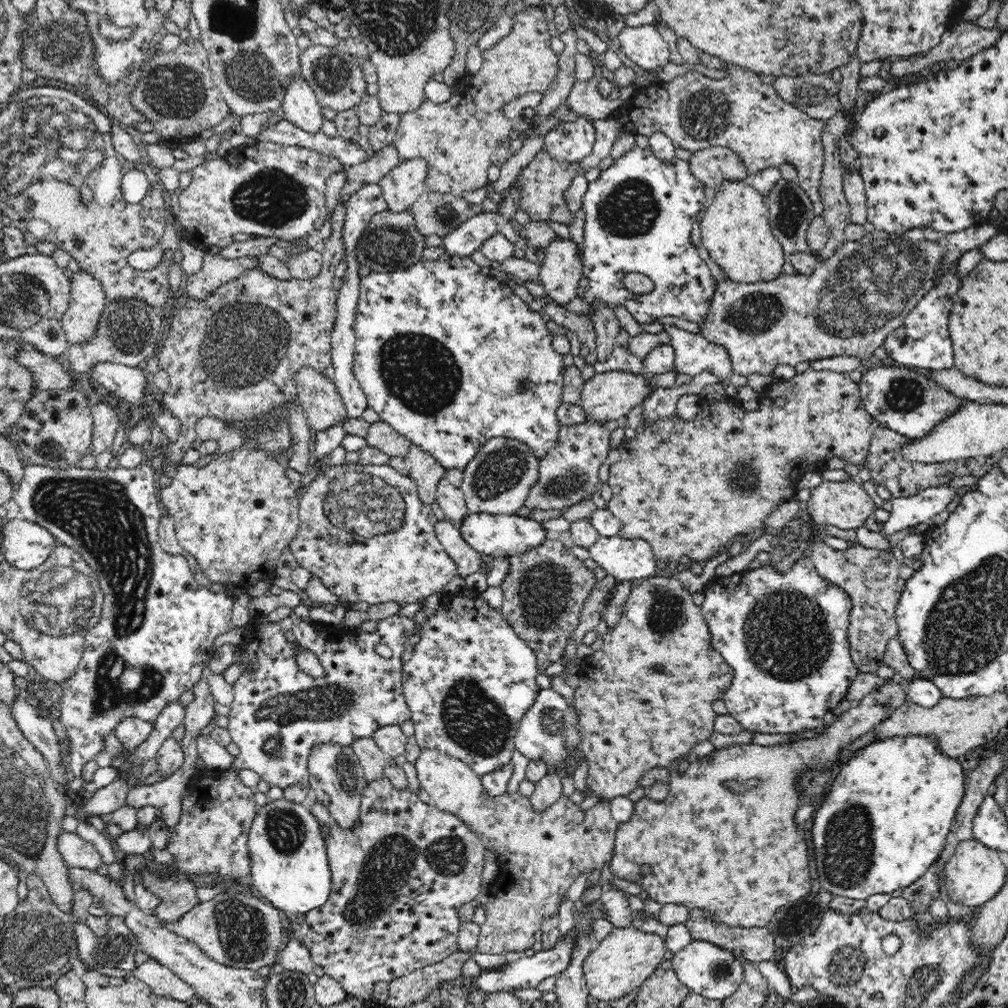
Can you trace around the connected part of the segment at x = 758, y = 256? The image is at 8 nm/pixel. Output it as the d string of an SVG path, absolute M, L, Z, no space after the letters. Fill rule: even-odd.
M726 180L710 203L700 222L701 241L714 263L734 282L772 280L782 274L785 254L772 235L769 208L763 194L745 180Z

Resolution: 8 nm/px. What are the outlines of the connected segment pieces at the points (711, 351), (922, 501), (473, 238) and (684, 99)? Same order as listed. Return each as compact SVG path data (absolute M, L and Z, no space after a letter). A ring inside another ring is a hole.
M662 323L663 330L670 335L670 344L675 351L675 365L670 372L648 374L650 388L672 388L678 374L696 377L706 370L716 374L734 372L724 347L708 342L700 333L679 329L674 325Z
M949 484L932 486L909 498L892 498L892 510L883 528L886 537L900 530L925 523L946 511L955 496L961 496Z
M512 186L509 189L505 190L502 193L503 201L499 204L499 212L489 212L489 213L480 213L479 215L471 216L466 222L463 222L456 230L450 231L450 234L447 234L445 237L442 237L441 246L444 249L444 253L441 255L441 259L446 260L455 256L459 257L470 257L474 250L481 248L481 244L488 240L496 232L502 233L514 247L518 247L524 250L525 258L531 261L532 263L539 264L539 261L535 256L533 256L532 251L530 250L529 241L527 238L520 236L510 225L510 218L513 217L514 212L516 212L516 198L520 198L518 194L518 189L516 186Z
M725 64L728 74L720 79L712 79L708 76L694 71L683 76L675 78L672 82L656 83L655 85L646 85L636 89L634 96L622 105L617 113L606 116L602 119L592 120L592 126L596 131L592 152L581 160L584 173L572 181L570 188L567 190L567 206L573 213L583 205L583 198L588 181L586 171L595 170L600 161L610 154L612 146L619 140L620 135L625 134L635 137L638 135L649 136L653 132L662 132L676 146L696 152L708 148L709 146L723 146L734 151L744 167L747 169L749 176L754 176L766 168L780 168L784 164L792 165L797 170L797 183L806 191L813 204L814 212L817 215L823 213L822 197L819 193L822 169L824 165L825 154L822 142L822 135L827 120L812 118L810 115L803 113L800 109L792 104L786 103L784 99L776 94L776 89L772 84L764 84L760 81L760 74L744 69L740 66Z

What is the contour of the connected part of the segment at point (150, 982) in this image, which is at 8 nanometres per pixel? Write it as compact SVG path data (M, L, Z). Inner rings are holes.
M149 958L135 969L132 975L158 996L188 1001L195 994L188 983L157 960Z

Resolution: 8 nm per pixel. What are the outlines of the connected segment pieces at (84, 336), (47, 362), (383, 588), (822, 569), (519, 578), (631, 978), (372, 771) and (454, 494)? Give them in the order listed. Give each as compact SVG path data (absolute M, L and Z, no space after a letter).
M86 271L73 274L70 302L62 324L70 345L87 343L97 331L103 310L108 304L102 285Z
M20 348L15 360L31 374L36 391L63 390L74 386L73 376L62 368L62 364L38 350L26 352Z
M344 462L337 466L322 466L317 477L307 485L305 493L299 498L300 528L296 538L291 542L291 551L296 559L297 566L309 570L314 578L320 579L334 595L346 602L360 607L375 605L383 602L396 602L400 606L421 602L426 597L438 593L454 576L458 576L456 563L448 556L442 543L435 533L438 520L431 508L425 507L417 494L416 481L410 474L400 474L390 464L358 464L356 462Z
M814 541L810 545L810 551L820 577L826 579L830 585L846 591L850 597L852 608L847 635L852 662L859 672L877 675L878 669L886 665L884 657L888 642L895 638L899 631L895 610L906 584L898 569L901 563L890 550L874 549L860 544L850 549L835 551L822 541Z
M549 536L540 546L508 558L508 569L500 586L503 593L500 612L518 637L535 652L536 667L545 670L563 658L564 649L572 639L571 634L580 622L583 606L596 583L592 570L576 558L571 549L564 546L557 536Z
M634 926L613 928L585 958L584 977L590 996L608 1003L638 990L642 982L662 966L660 964L666 960L666 950L665 939L656 933L648 933Z
M372 737L355 740L352 747L358 757L366 782L385 777L385 764L390 759L380 750Z
M446 476L438 480L436 499L445 518L450 520L456 528L460 526L462 518L470 513L465 502L465 494L461 489L448 483Z

